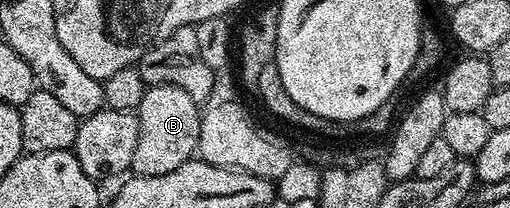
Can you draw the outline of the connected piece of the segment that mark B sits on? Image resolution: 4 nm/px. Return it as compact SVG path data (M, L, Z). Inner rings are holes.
M169 83L149 86L142 97L138 114L140 128L138 145L134 149L134 161L130 168L132 175L162 177L162 173L178 169L178 165L197 154L202 111L190 97L190 93L186 93L186 89L178 89L178 85Z

